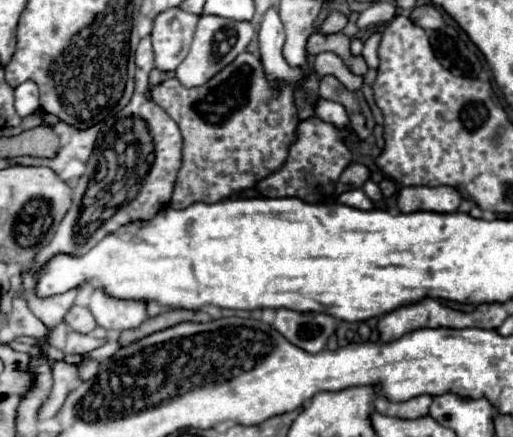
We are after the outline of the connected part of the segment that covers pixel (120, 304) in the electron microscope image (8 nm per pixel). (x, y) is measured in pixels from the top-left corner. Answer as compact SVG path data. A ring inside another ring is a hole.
M95 289L91 293L89 309L95 315L95 321L103 329L135 329L147 319L147 303L135 299L113 299L103 293L103 289Z

